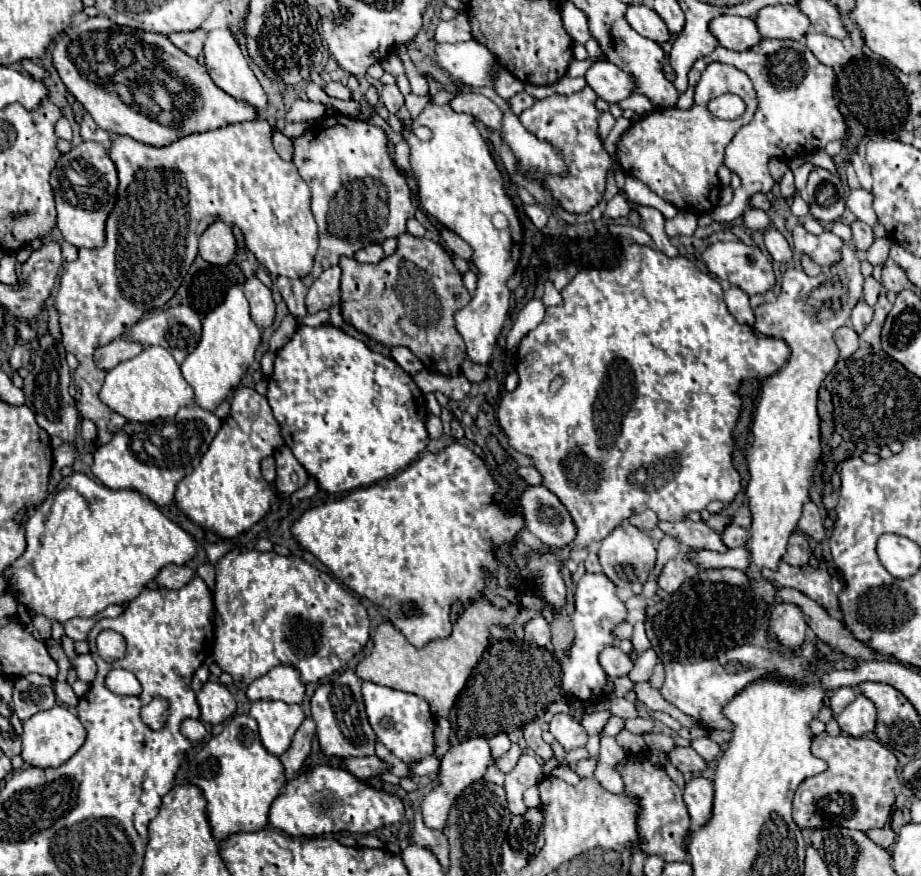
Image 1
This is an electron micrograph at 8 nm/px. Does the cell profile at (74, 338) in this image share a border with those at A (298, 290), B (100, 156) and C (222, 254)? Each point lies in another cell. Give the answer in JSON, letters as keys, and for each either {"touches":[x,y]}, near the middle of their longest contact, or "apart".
{"A":{"touches":[315,224]},"B":{"touches":[113,207]},"C":{"touches":[208,226]}}

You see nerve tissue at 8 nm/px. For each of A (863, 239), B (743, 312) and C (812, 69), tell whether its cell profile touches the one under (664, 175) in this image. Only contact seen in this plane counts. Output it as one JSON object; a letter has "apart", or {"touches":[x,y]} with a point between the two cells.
{"A":"apart","B":"apart","C":{"touches":[753,88]}}

